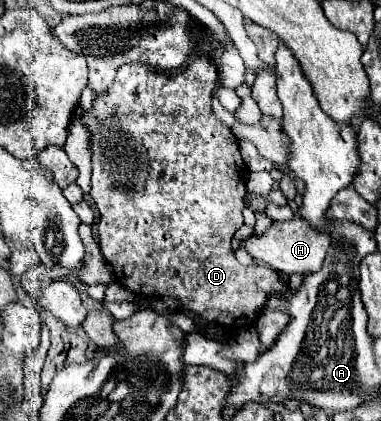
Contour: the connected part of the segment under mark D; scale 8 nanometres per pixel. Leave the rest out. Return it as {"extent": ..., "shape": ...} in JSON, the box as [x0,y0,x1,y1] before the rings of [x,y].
{"extent":[81,55,287,327],"shape":[[[197,55],[189,61],[189,65],[177,73],[163,73],[163,71],[155,71],[149,69],[143,63],[129,63],[129,65],[121,65],[121,69],[117,69],[117,75],[113,79],[113,85],[109,87],[107,93],[101,93],[93,99],[91,111],[81,115],[81,125],[91,133],[89,145],[91,145],[91,197],[101,213],[99,219],[99,239],[101,239],[101,253],[103,257],[109,261],[109,265],[113,267],[115,279],[119,285],[127,287],[131,293],[135,293],[137,297],[163,297],[163,295],[171,295],[177,297],[181,301],[183,309],[189,309],[191,313],[201,315],[205,321],[215,321],[221,325],[231,327],[231,321],[237,321],[239,325],[251,325],[261,307],[267,303],[269,295],[273,293],[283,293],[287,287],[285,283],[279,279],[279,275],[265,265],[251,265],[251,267],[243,267],[241,263],[237,263],[235,253],[231,251],[231,239],[235,235],[235,231],[243,225],[243,207],[245,207],[245,183],[249,177],[249,169],[245,167],[241,153],[239,153],[239,145],[235,135],[229,131],[229,127],[225,127],[213,113],[211,107],[211,97],[213,97],[213,87],[219,79],[219,71],[217,65],[205,57],[205,55]]]}

